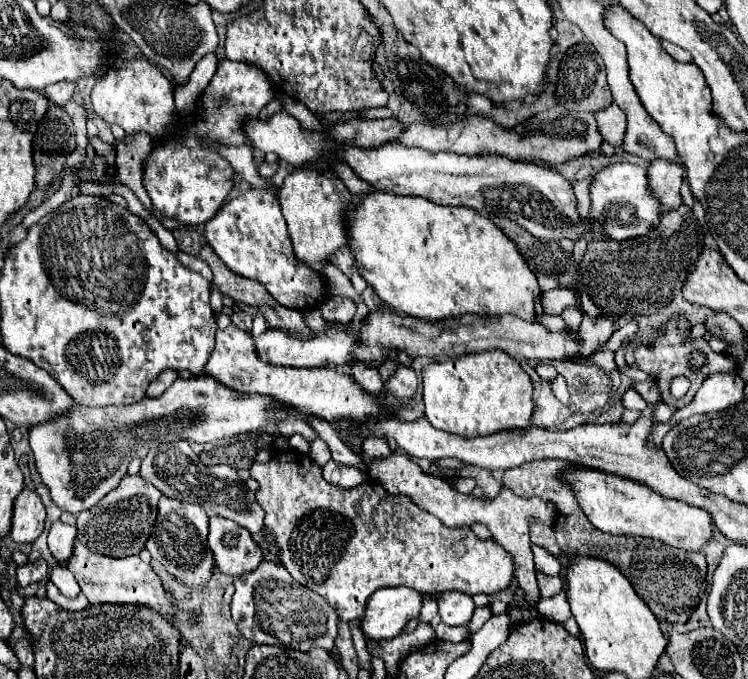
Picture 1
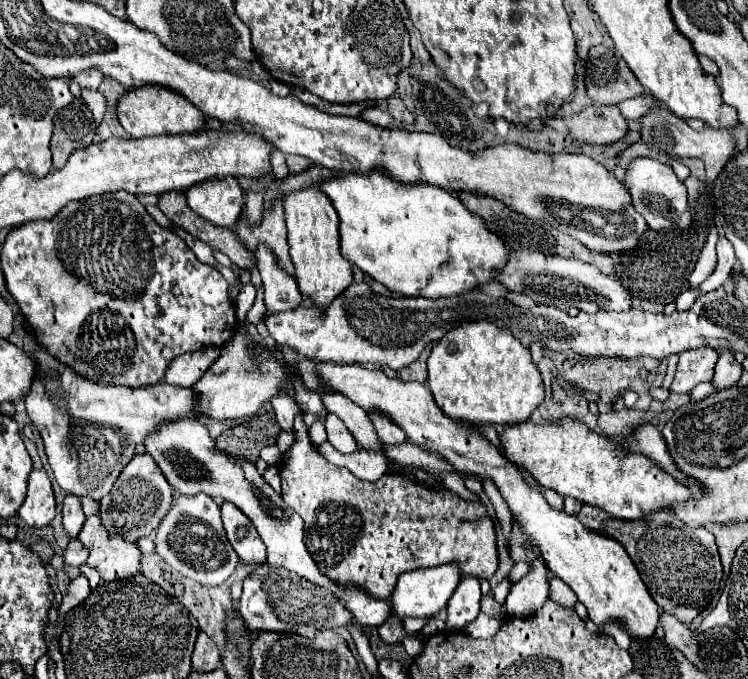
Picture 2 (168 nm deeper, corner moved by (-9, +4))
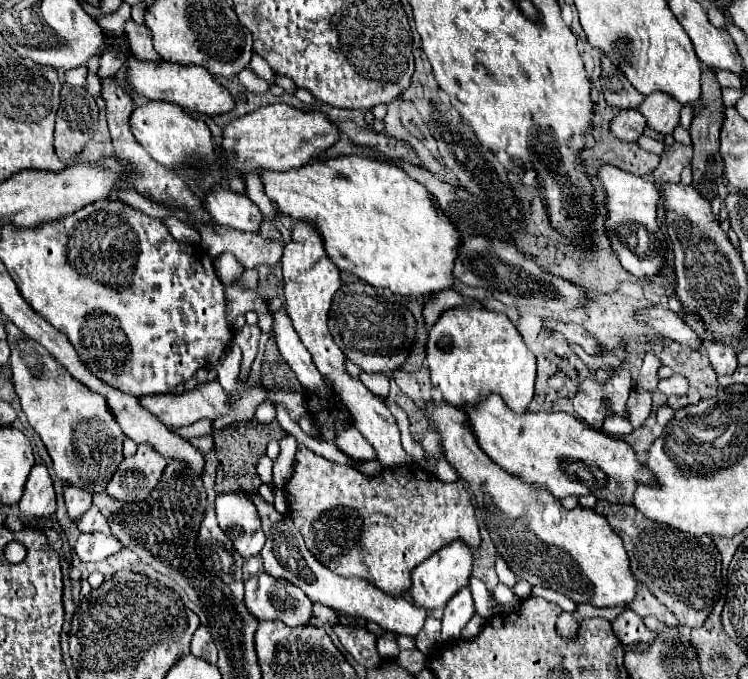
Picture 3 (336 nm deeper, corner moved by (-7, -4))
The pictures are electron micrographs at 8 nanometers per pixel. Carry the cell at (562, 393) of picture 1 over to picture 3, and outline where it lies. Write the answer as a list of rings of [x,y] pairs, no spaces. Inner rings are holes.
[[[608,416],[605,418],[602,427],[604,432],[612,436],[623,437],[633,431],[632,425],[627,419],[619,416]]]

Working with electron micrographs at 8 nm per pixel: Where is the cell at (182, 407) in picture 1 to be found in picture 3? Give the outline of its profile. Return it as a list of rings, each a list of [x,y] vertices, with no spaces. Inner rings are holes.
[[[8,322],[6,330],[12,350],[10,366],[14,372],[14,388],[20,398],[20,406],[28,418],[28,424],[36,430],[50,452],[56,478],[92,494],[102,492],[124,460],[122,446],[126,434],[120,430],[116,416],[108,408],[104,396],[92,392],[70,376],[70,372],[66,372],[66,368],[62,368],[50,352],[46,352],[46,348],[26,338]]]

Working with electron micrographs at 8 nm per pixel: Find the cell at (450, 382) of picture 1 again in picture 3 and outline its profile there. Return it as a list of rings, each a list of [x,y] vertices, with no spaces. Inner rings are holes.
[[[478,302],[462,304],[440,314],[428,334],[426,362],[432,386],[438,388],[444,400],[456,408],[474,406],[488,396],[498,394],[516,414],[524,414],[534,398],[534,354],[504,314],[490,312]]]

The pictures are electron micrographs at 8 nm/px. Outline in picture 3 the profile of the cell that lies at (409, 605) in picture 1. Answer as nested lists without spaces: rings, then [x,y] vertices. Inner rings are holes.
[[[460,540],[454,544],[448,544],[448,548],[442,548],[442,552],[436,552],[434,556],[430,556],[430,560],[426,560],[418,568],[414,568],[412,586],[408,590],[412,604],[418,608],[424,608],[424,610],[442,608],[460,588],[464,588],[468,584],[472,564],[474,564],[474,556],[466,548],[466,544],[462,544]]]

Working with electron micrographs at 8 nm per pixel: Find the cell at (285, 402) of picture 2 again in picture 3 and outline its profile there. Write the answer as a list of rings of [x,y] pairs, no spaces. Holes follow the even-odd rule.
[[[262,402],[256,410],[256,418],[260,422],[274,422],[276,420],[276,408],[270,402]]]

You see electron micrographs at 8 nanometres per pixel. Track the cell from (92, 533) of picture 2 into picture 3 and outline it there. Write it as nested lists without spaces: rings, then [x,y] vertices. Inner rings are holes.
[[[90,506],[90,510],[82,518],[76,520],[76,526],[84,534],[90,534],[90,532],[104,532],[106,536],[112,534],[110,528],[108,528],[108,524],[106,524],[106,518],[94,506]]]

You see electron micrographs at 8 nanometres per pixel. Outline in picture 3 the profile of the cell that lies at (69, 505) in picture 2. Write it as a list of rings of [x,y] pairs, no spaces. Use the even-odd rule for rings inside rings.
[[[66,486],[66,488],[64,488],[64,500],[66,500],[68,516],[76,522],[76,520],[86,512],[86,508],[90,508],[90,504],[92,504],[92,494],[86,492],[86,490],[78,490],[78,488]]]

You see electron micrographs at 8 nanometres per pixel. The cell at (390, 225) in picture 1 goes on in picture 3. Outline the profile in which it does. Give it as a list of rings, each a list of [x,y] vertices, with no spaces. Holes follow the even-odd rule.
[[[340,156],[334,160],[326,160],[326,162],[310,162],[298,170],[292,170],[292,172],[262,172],[260,176],[262,176],[264,190],[266,190],[268,198],[276,202],[278,210],[282,210],[284,214],[290,214],[294,220],[310,220],[310,224],[314,222],[314,226],[320,228],[320,234],[324,236],[324,248],[326,248],[330,260],[340,270],[352,272],[354,276],[358,276],[360,280],[368,282],[374,288],[384,288],[384,290],[390,290],[392,294],[400,294],[400,296],[408,296],[408,298],[438,294],[454,284],[454,266],[458,260],[458,248],[462,244],[462,234],[450,222],[450,218],[436,206],[436,202],[432,200],[428,190],[422,184],[418,184],[414,178],[410,178],[400,166],[394,166],[394,164],[376,160],[376,158],[366,158],[366,156]]]

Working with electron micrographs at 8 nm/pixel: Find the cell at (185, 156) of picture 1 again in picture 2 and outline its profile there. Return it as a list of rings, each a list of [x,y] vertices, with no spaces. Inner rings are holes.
[[[232,176],[188,188],[186,200],[194,212],[218,226],[234,226],[244,210],[244,192]]]

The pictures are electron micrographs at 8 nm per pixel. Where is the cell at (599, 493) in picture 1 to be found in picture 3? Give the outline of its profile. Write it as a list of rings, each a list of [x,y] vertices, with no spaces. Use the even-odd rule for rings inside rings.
[[[498,394],[464,410],[468,412],[480,448],[504,472],[526,484],[542,486],[558,500],[592,494],[612,504],[632,504],[634,490],[640,484],[658,484],[650,468],[638,460],[630,444],[620,438],[604,436],[600,430],[582,424],[570,414],[524,412],[518,416]]]

